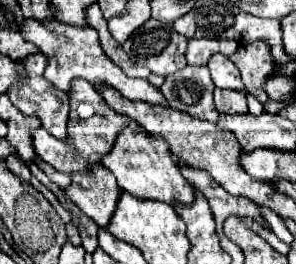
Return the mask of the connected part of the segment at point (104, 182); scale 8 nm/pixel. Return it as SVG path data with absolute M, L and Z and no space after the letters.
M94 165L90 175L72 175L72 185L66 189L66 195L98 227L106 227L110 223L110 217L114 215L122 189L118 189L118 183L106 167Z

